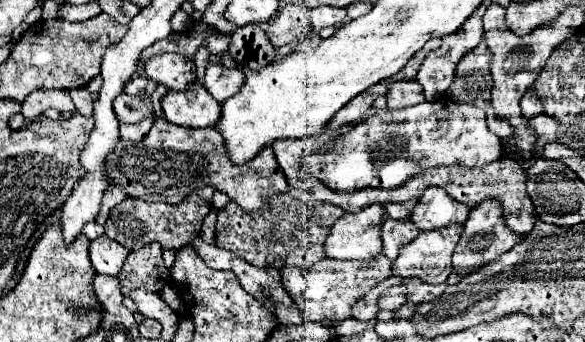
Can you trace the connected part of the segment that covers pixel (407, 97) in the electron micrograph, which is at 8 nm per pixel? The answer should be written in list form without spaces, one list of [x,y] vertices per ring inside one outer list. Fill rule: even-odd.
[[[397,81],[389,85],[387,91],[387,107],[389,109],[405,109],[425,101],[423,89],[417,81]]]

